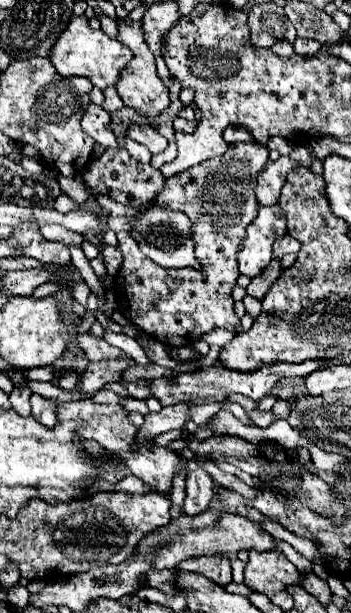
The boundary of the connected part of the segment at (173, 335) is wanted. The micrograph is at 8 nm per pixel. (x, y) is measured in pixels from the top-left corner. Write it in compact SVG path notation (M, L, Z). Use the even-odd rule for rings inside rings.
M237 142L237 144L231 144L229 150L221 158L201 162L201 164L165 180L167 188L161 196L157 196L155 202L165 204L169 208L181 208L181 212L185 212L193 220L195 256L199 262L197 268L175 268L173 270L173 268L161 268L159 264L153 264L151 260L147 260L147 256L137 248L137 242L129 236L129 224L127 224L129 216L143 212L143 208L125 208L105 194L95 196L97 204L103 210L109 210L109 228L117 234L119 246L123 252L123 266L115 274L113 284L115 284L117 306L125 318L129 318L135 326L139 326L143 332L151 334L161 344L169 344L169 346L191 346L205 332L211 332L213 328L237 328L237 332L241 332L239 318L233 312L233 298L231 298L231 290L239 278L237 248L241 246L247 224L257 216L257 198L253 192L253 180L255 180L257 172L261 172L261 168L267 164L267 160L269 160L269 150L263 144Z

